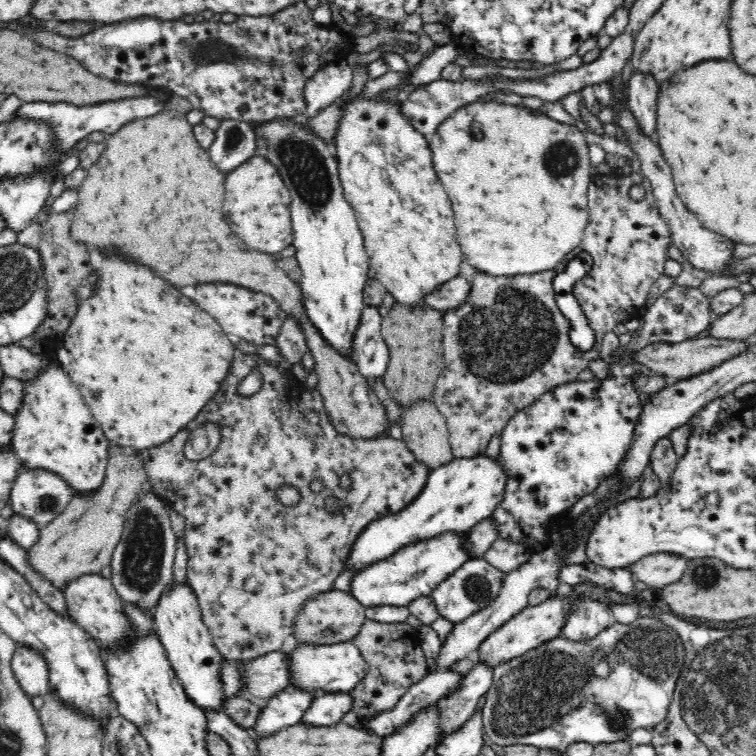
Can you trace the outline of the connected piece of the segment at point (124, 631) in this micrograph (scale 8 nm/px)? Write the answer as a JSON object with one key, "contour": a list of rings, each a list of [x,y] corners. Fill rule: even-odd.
{"contour":[[[100,574],[82,575],[70,580],[60,590],[66,601],[67,616],[88,632],[92,639],[96,639],[102,649],[114,648],[129,642],[127,639],[131,636],[132,629],[122,608],[123,600],[113,587],[111,579],[106,579]]]}

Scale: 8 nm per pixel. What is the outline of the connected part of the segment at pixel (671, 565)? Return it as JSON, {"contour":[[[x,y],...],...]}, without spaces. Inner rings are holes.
{"contour":[[[654,552],[631,564],[635,580],[645,582],[650,590],[657,590],[680,580],[689,563],[688,558],[671,552]]]}

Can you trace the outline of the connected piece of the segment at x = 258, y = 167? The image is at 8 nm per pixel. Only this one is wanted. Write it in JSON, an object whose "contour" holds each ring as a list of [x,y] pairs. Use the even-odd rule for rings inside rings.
{"contour":[[[262,157],[248,160],[226,176],[224,214],[230,218],[232,232],[254,250],[272,255],[293,244],[290,202],[290,193],[276,167]]]}

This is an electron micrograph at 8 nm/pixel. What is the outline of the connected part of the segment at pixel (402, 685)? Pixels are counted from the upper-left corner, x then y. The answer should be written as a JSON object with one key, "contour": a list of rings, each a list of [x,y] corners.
{"contour":[[[367,618],[358,631],[351,642],[360,649],[368,670],[364,680],[361,680],[349,694],[353,698],[352,710],[362,720],[368,720],[378,713],[392,710],[408,688],[427,675],[426,659],[418,643],[419,633],[416,627],[412,627],[406,621],[384,623]]]}

